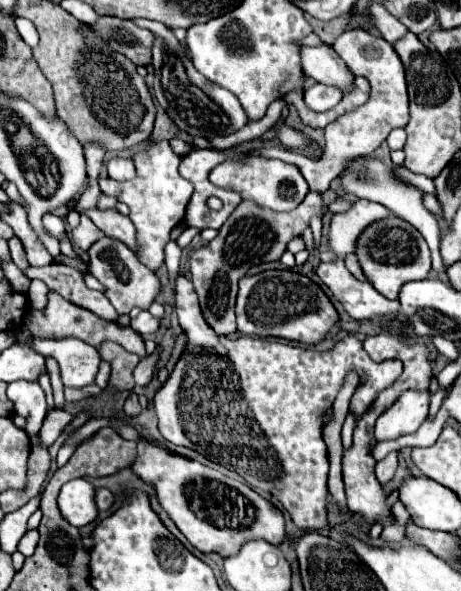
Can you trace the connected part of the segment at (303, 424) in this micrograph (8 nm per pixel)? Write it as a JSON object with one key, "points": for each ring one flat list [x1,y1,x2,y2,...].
{"points":[[179,275,175,279,175,313,183,331,187,333,187,349,177,361,167,383,155,393,155,411,159,417,159,431,163,439,173,445,189,447,213,463,219,463,243,477,251,487,271,493,275,499,283,503,293,523,301,531,319,531,327,529,327,445,321,437,321,417,331,407,337,397,339,387,349,371,357,371,359,375,367,373,365,385,357,387,351,399,351,411,359,419,377,393,393,381,403,371,401,361,385,361,373,363,369,355,363,351,363,343,355,335,347,335,343,341,335,345,333,351,319,353,301,347,293,347,288,342,271,341,267,338,244,335,239,339,229,339,215,335,215,331,205,323,197,295,189,279]]}

